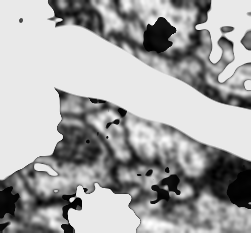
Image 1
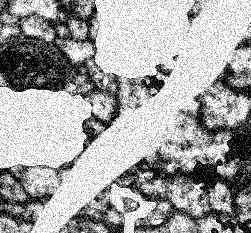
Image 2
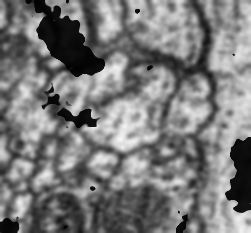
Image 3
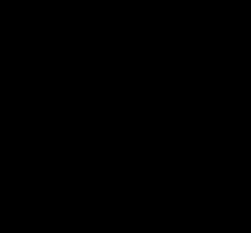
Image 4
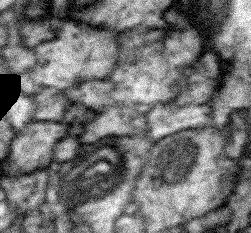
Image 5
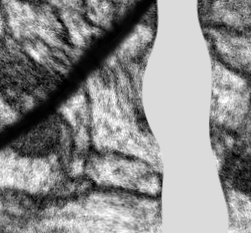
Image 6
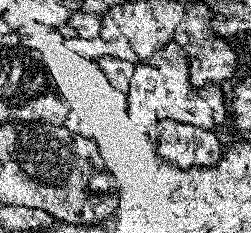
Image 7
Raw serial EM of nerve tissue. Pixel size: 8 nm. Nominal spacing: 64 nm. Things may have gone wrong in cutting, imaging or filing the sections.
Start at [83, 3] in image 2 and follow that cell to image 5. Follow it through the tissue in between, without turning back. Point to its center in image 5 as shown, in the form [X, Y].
[53, 103]

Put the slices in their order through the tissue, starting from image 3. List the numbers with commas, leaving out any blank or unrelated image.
3, 7, 2, 6, 1, 5

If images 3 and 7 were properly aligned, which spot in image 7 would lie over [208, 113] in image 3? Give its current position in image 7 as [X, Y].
[179, 162]

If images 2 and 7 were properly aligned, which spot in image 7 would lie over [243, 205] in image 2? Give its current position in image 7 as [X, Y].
[228, 162]

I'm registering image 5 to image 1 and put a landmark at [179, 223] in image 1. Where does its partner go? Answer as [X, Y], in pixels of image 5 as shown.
[239, 79]

